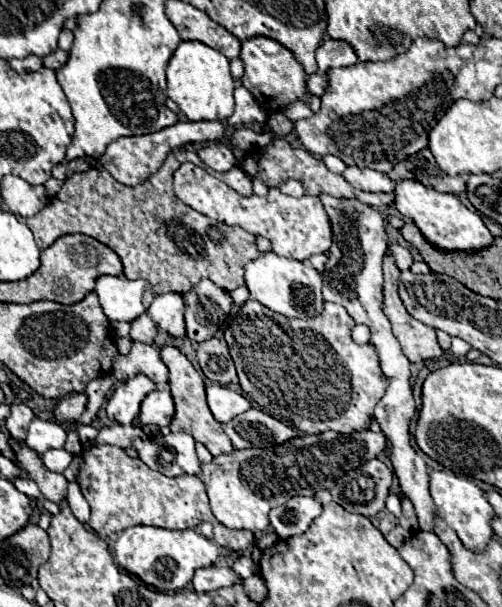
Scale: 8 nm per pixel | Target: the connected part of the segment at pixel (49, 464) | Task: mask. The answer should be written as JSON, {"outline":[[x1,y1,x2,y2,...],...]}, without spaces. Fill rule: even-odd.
{"outline":[[48,450,40,456,42,456,44,466,52,472,64,472,68,468,68,464,72,462,72,456,66,450]]}

